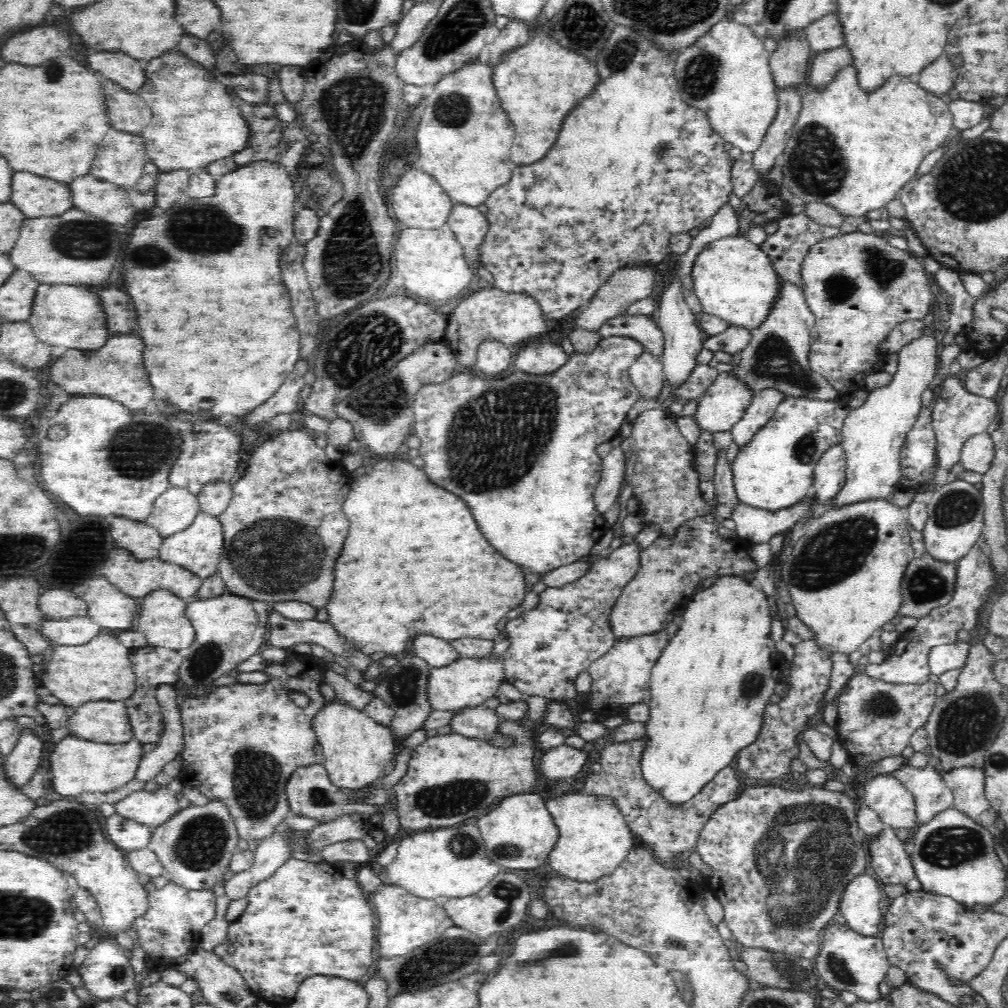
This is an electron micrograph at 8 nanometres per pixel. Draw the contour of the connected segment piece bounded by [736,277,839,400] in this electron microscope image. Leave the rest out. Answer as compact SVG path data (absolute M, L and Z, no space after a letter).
M777 280L777 291L764 320L749 330L750 340L740 350L738 376L752 389L779 388L784 396L809 396L830 400L836 399L838 391L826 380L814 374L807 361L807 352L812 338L813 316L806 306L801 287L792 281Z

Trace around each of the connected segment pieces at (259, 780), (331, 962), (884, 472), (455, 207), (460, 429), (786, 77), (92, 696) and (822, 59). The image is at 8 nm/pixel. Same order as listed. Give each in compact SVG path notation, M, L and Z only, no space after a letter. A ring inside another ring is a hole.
M288 651L287 659L269 661L268 666L262 670L268 680L262 684L228 679L211 686L189 688L180 697L183 745L179 755L183 782L187 786L196 787L209 802L222 803L233 818L239 838L260 841L275 834L276 826L284 823L284 818L289 815L284 796L285 780L299 766L322 763L322 749L311 724L312 715L325 701L319 689L324 683L322 669L322 663L314 660L311 655ZM289 690L299 690L296 694L306 696L308 704L294 704Z
M290 857L246 895L248 906L243 915L229 920L226 942L214 946L212 953L240 973L251 991L265 1002L273 997L291 1000L300 983L314 975L359 982L369 973L368 970L372 971L375 936L372 908L356 879L346 878L335 863L308 862Z
M929 330L921 332L919 337L910 339L897 352L898 366L884 385L866 388L868 396L862 406L847 409L847 415L842 427L842 440L839 446L844 452L846 483L843 490L832 501L833 505L848 504L864 499L890 499L899 485L900 478L900 448L906 438L906 433L918 418L921 407L922 392L930 387L940 367L936 337Z
M453 203L445 225L463 246L466 259L476 260L476 246L480 244L487 231L486 217L478 210L478 207Z
M607 336L601 337L591 351L575 350L572 354L568 354L564 364L549 373L529 373L512 367L500 376L474 376L470 368L458 369L439 383L424 385L415 394L413 425L411 428L412 434L420 439L420 446L418 446L414 455L422 458L422 462L424 462L422 470L426 472L426 476L434 484L458 494L460 498L464 498L468 502L482 534L486 534L486 540L496 550L500 550L504 558L508 558L508 560L512 560L512 562L529 568L529 570L540 575L559 566L570 564L581 556L588 554L604 532L611 528L610 524L607 524L605 516L596 509L594 494L600 480L600 472L602 472L602 459L598 456L596 450L598 445L610 442L620 432L629 406L639 394L639 390L629 377L628 367L643 350L643 346L633 338Z
M805 33L785 37L778 48L769 56L769 67L775 90L804 83L810 60L809 46Z
M98 633L86 644L58 645L49 650L42 674L43 686L66 707L74 708L91 700L124 701L136 688L136 674L129 655L131 650L118 637Z
M845 44L817 52L809 72L810 86L822 88L837 69L852 64L852 51Z

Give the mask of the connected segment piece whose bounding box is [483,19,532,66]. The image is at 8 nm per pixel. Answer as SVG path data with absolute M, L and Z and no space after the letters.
M509 19L508 24L496 36L496 40L487 46L483 53L483 60L494 66L499 61L502 53L529 42L532 38L530 29L528 28L527 21L522 19Z

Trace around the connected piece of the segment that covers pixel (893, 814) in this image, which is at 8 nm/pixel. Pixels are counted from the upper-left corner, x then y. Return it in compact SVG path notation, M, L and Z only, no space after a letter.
M891 774L875 775L867 779L864 786L863 803L876 811L880 822L892 830L912 830L918 826L915 815L915 802L912 793L903 787L903 784Z

